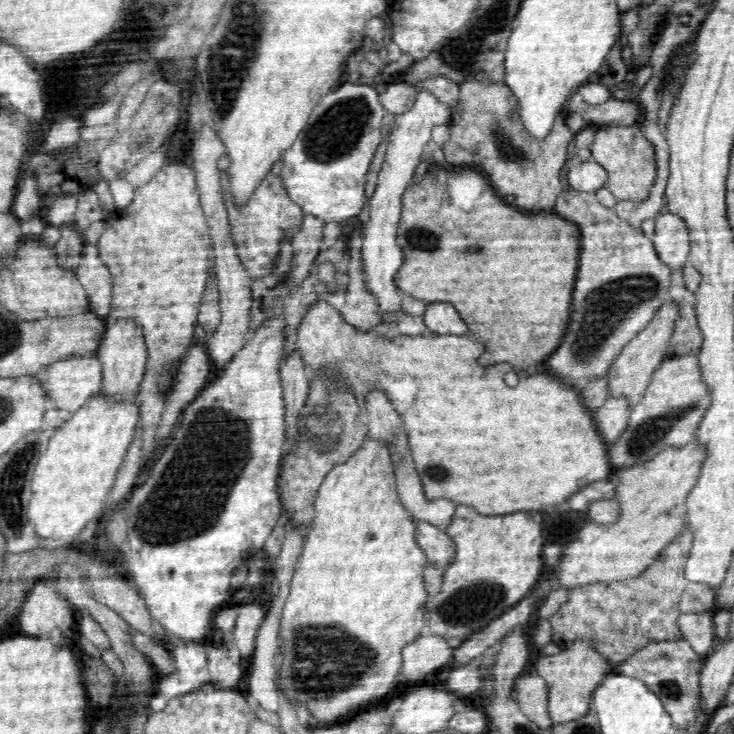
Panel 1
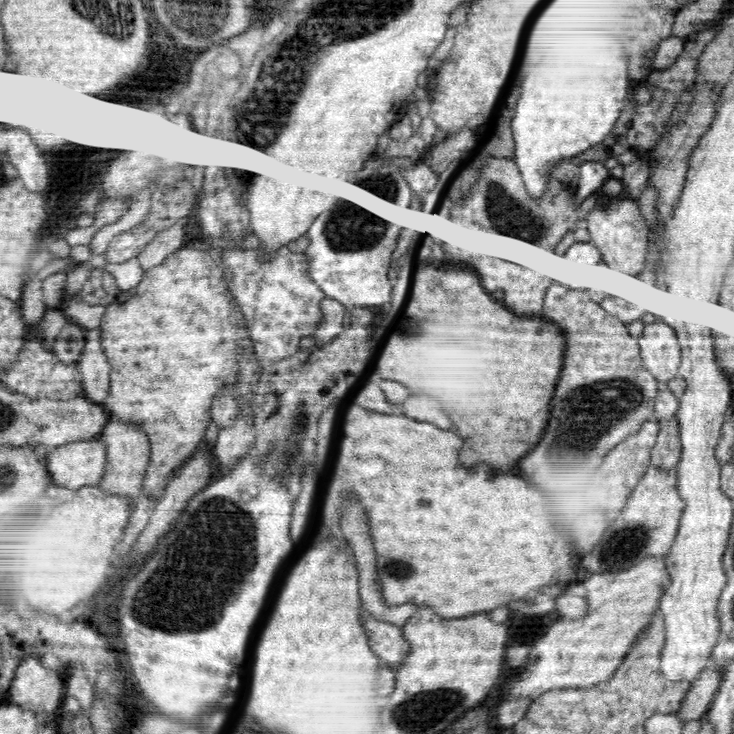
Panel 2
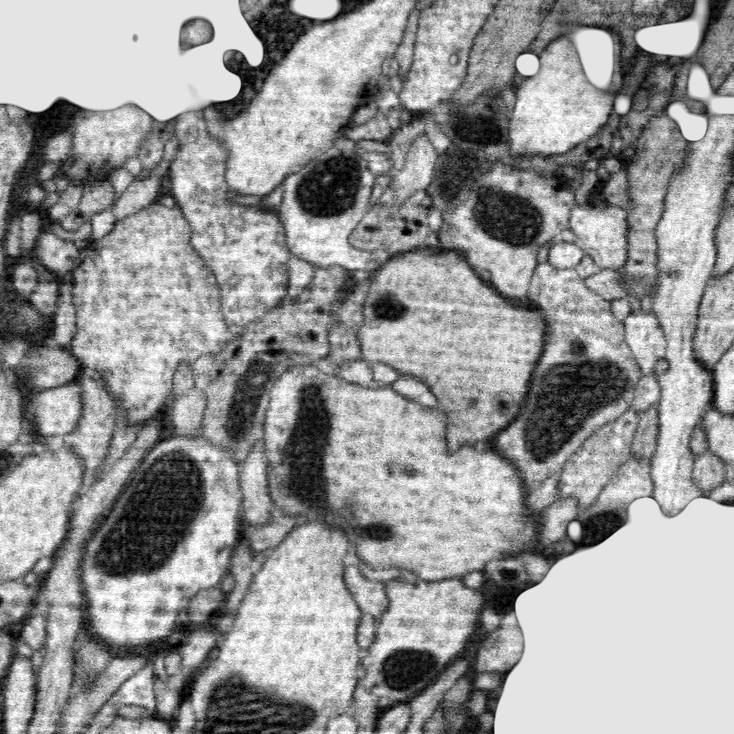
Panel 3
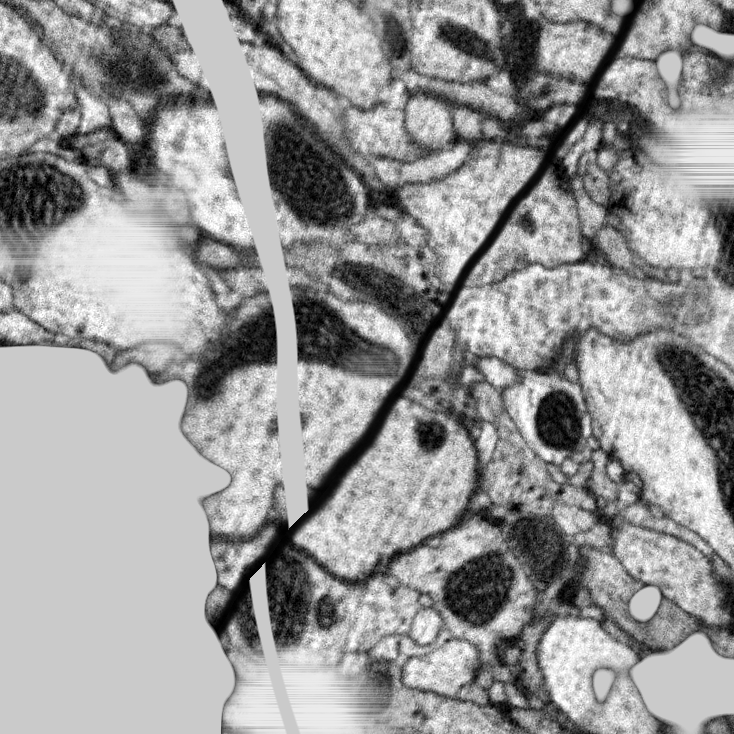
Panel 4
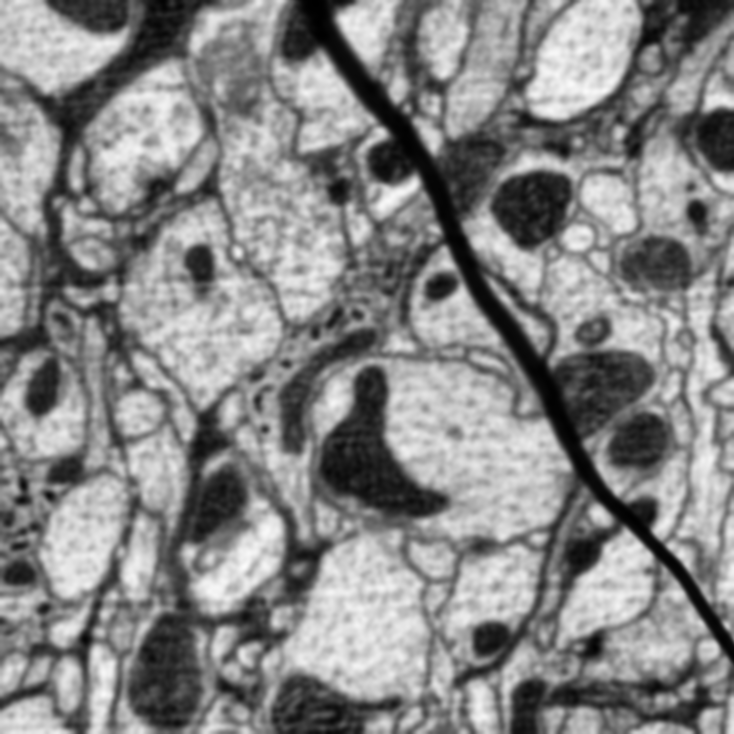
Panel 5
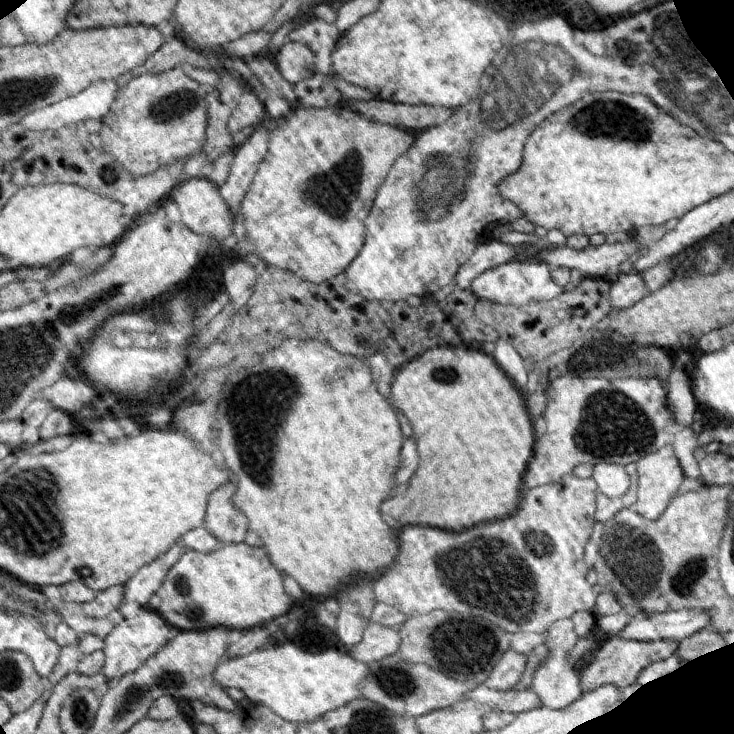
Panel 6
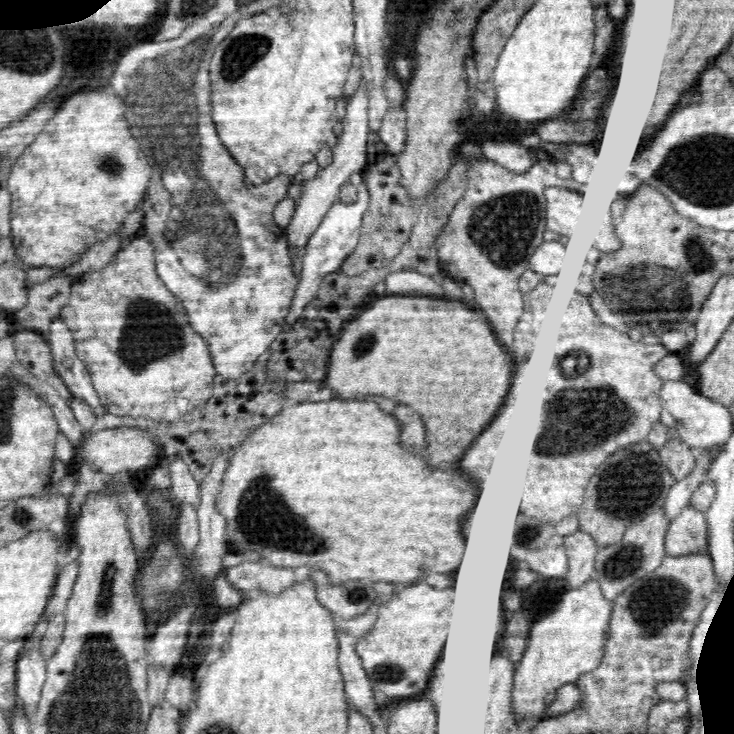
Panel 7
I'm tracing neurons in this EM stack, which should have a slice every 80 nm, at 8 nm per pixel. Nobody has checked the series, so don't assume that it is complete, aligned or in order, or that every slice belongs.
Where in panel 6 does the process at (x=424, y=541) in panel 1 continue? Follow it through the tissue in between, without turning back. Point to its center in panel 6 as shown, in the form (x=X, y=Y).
(x=224, y=520)

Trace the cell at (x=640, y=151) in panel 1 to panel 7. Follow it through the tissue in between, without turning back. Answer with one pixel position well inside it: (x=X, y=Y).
(x=567, y=213)

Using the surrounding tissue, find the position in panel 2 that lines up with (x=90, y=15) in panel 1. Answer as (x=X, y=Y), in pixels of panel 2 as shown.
(x=118, y=59)

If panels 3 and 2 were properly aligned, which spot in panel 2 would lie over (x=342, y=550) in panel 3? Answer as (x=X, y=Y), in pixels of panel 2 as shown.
(x=349, y=590)

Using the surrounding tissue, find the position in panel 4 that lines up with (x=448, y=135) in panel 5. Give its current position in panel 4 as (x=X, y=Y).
(x=573, y=539)

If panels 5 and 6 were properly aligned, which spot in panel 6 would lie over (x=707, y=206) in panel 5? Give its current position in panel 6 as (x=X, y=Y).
(x=705, y=568)

